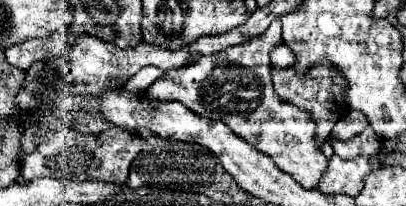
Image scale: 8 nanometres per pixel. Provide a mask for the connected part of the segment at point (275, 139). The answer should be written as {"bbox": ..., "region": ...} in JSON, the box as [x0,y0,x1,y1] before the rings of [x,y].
{"bbox":[145,19,327,189],"region":[[[275,19],[267,27],[267,33],[263,33],[263,37],[253,37],[251,41],[245,41],[243,45],[227,47],[227,49],[223,49],[223,53],[205,55],[189,67],[173,69],[173,71],[165,73],[145,93],[153,101],[173,101],[173,99],[181,101],[185,107],[189,107],[191,111],[195,111],[199,115],[203,115],[205,111],[207,113],[215,111],[215,121],[223,121],[225,125],[229,125],[233,129],[233,133],[237,133],[239,137],[249,141],[261,153],[269,155],[275,161],[275,165],[279,165],[279,169],[283,169],[285,173],[291,173],[291,177],[295,177],[295,181],[299,181],[299,185],[303,185],[305,189],[317,189],[319,179],[327,171],[327,157],[323,155],[323,151],[315,139],[317,125],[311,119],[311,115],[307,111],[299,109],[297,105],[281,101],[273,89],[269,51],[277,43],[281,43],[281,19]]]}

